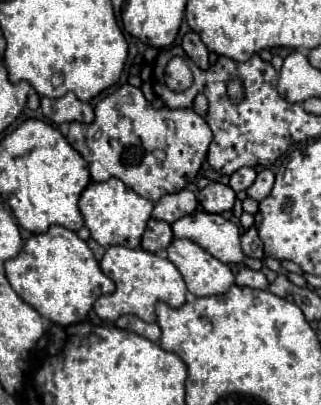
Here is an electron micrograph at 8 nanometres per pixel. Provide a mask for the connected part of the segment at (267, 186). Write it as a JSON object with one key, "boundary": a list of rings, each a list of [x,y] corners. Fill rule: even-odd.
{"boundary":[[[262,169],[256,181],[248,187],[248,195],[256,201],[262,201],[272,191],[272,185],[274,185],[274,173],[270,169]]]}

